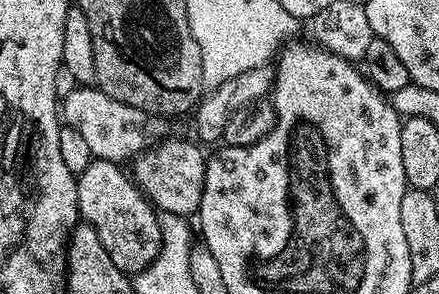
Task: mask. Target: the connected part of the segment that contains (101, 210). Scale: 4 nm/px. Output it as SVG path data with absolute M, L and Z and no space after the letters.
M93 158L92 163L76 176L76 192L78 193L80 219L89 223L94 233L98 233L98 238L102 240L102 249L110 253L110 261L114 261L118 269L126 273L144 271L156 260L162 245L160 215L157 208L152 206L148 196L136 186L133 176L121 164Z

